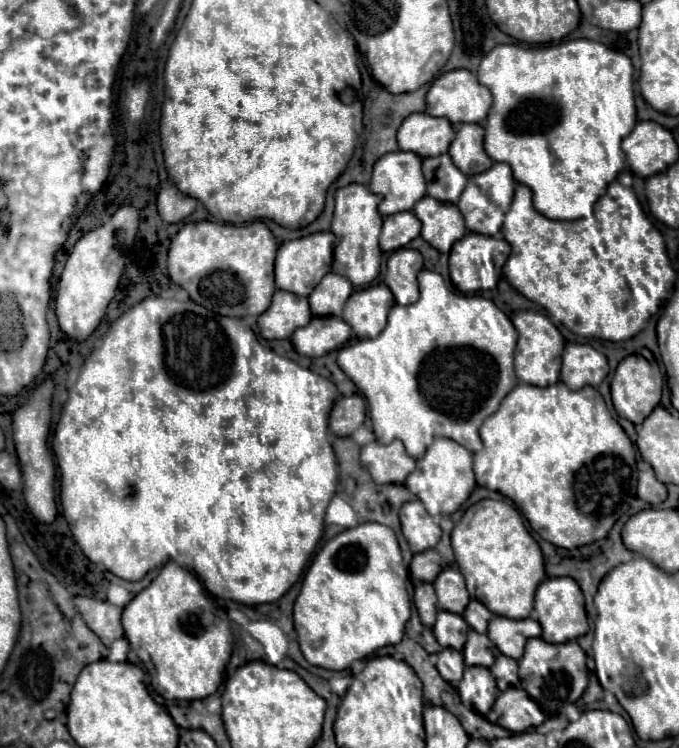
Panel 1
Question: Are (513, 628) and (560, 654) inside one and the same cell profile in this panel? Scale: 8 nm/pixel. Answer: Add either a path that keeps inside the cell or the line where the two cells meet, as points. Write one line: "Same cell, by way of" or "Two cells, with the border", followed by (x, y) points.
Two cells, with the border (518, 660), (520, 660), (523, 657), (523, 652), (525, 651), (525, 646), (528, 642), (528, 639), (541, 637)

